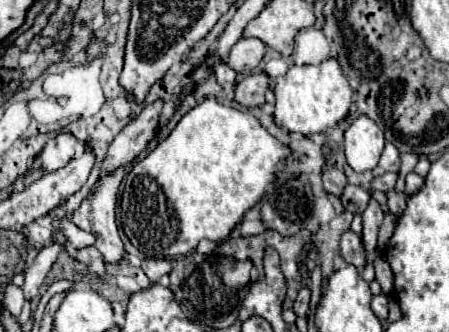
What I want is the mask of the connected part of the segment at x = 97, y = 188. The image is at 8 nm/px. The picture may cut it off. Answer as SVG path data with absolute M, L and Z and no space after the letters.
M122 166L116 168L112 174L100 174L92 192L82 200L80 208L74 212L74 218L72 218L76 222L76 226L94 234L94 238L96 238L94 246L100 250L100 254L104 256L106 262L118 262L124 256L124 244L120 240L118 226L116 226L116 194L118 194L118 186L120 186L122 178L124 178Z

